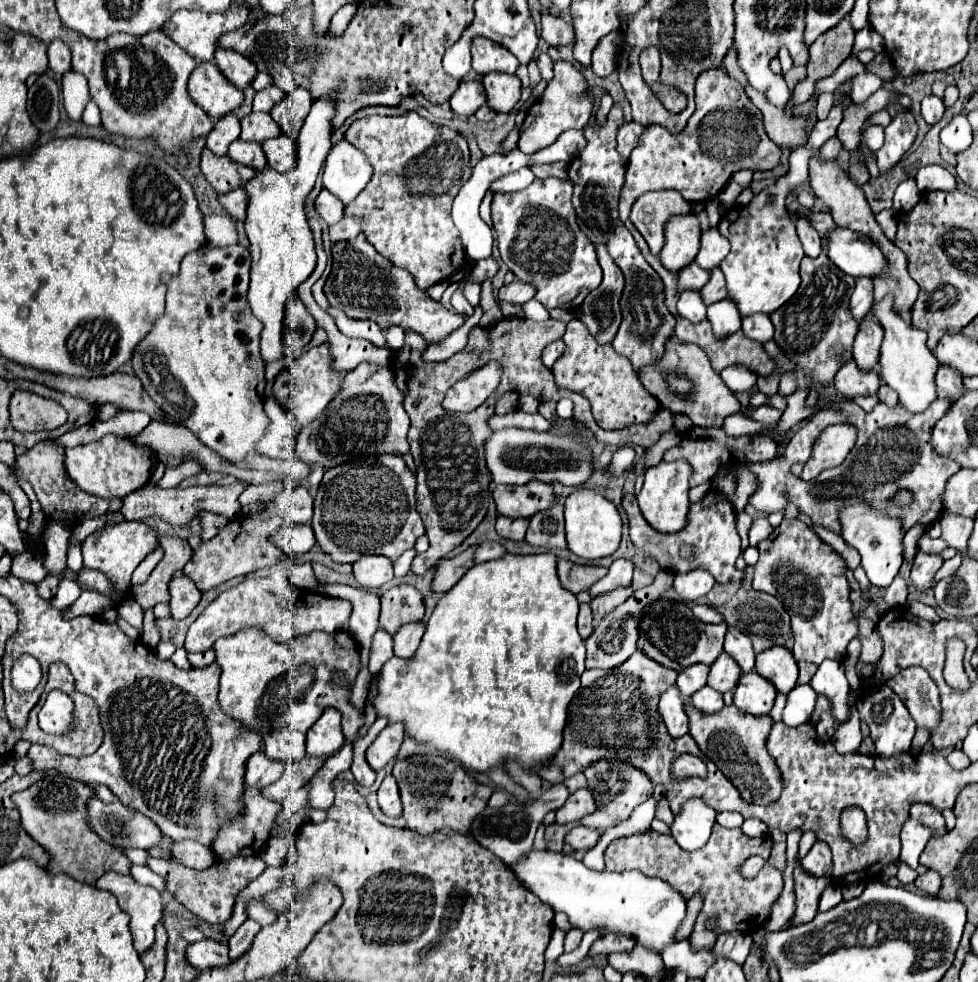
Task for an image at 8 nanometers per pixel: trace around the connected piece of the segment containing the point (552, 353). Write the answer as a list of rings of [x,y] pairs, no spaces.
[[[555,340],[555,342],[551,342],[549,346],[545,346],[545,350],[543,350],[543,354],[541,354],[543,364],[545,364],[547,368],[551,368],[551,366],[555,364],[555,360],[563,354],[563,350],[565,350],[563,340]]]

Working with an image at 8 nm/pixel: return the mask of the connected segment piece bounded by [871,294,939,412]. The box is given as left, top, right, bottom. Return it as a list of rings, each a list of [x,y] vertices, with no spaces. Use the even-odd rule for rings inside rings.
[[[889,294],[881,302],[873,304],[871,314],[879,320],[885,332],[879,354],[881,378],[899,394],[899,404],[903,404],[911,412],[923,412],[923,408],[927,408],[927,404],[931,404],[937,398],[935,372],[939,368],[937,358],[927,348],[927,332],[913,328],[911,320],[897,314],[893,310],[893,296]]]

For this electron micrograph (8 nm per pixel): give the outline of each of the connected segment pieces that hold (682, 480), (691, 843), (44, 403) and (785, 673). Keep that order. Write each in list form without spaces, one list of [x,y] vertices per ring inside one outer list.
[[[685,460],[661,462],[659,466],[653,466],[645,472],[645,484],[637,494],[637,500],[643,518],[657,532],[673,534],[689,524],[689,476],[691,476],[691,466]]]
[[[689,800],[689,804],[683,804],[681,812],[675,816],[671,824],[671,834],[683,850],[693,852],[707,844],[713,824],[715,810],[701,800]]]
[[[15,392],[9,403],[12,426],[21,432],[55,430],[65,424],[67,412],[61,404],[33,392]]]
[[[773,646],[757,654],[755,672],[767,678],[777,692],[789,694],[797,684],[797,662],[785,646]]]

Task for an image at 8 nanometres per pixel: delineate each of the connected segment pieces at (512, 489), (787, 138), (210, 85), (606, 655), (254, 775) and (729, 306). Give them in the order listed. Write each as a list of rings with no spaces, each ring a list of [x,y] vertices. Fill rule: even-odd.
[[[529,482],[525,486],[497,486],[493,490],[497,512],[507,518],[529,518],[555,504],[551,484]]]
[[[745,84],[745,94],[763,114],[765,132],[779,148],[785,148],[791,152],[791,150],[807,144],[809,132],[807,132],[807,118],[805,116],[789,114],[785,108],[771,106],[767,96],[759,90],[753,90],[751,84]]]
[[[201,62],[189,76],[189,96],[213,120],[229,114],[243,102],[243,92],[235,88],[213,62]]]
[[[661,570],[655,578],[655,582],[651,586],[645,586],[641,590],[635,590],[633,596],[623,602],[621,606],[617,606],[613,612],[609,612],[593,630],[593,634],[585,640],[587,646],[587,660],[585,660],[585,668],[617,668],[619,664],[623,664],[633,652],[635,652],[635,642],[639,640],[639,620],[645,612],[645,608],[655,602],[665,590],[669,590],[673,586],[673,572],[665,572]]]
[[[263,752],[253,754],[247,760],[247,772],[245,772],[245,784],[247,786],[257,786],[257,788],[265,788],[273,782],[277,782],[283,776],[285,764],[283,762],[275,762],[269,760]]]
[[[721,300],[707,308],[707,318],[713,324],[713,332],[717,338],[725,338],[735,334],[741,328],[741,314],[731,300]]]

